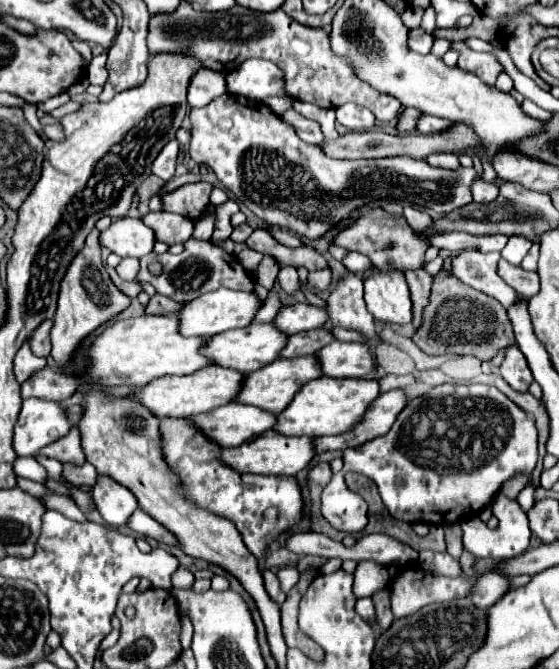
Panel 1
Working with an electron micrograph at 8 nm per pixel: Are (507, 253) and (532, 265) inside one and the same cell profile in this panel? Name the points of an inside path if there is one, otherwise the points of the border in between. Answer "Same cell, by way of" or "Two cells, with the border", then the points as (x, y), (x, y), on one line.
Two cells, with the border (520, 266), (521, 262), (530, 251), (530, 248), (532, 247), (532, 241)

